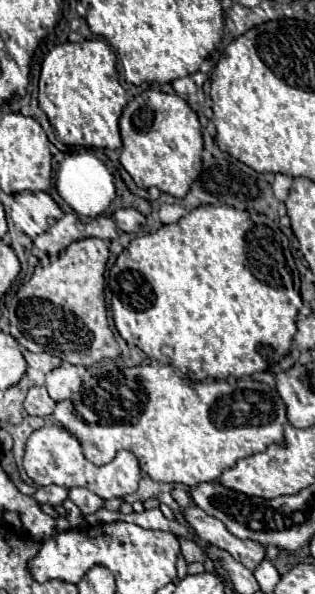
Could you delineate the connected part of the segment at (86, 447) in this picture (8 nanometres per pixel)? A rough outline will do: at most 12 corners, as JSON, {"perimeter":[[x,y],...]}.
{"perimeter":[[112,369],[52,421],[94,465],[212,483],[282,441],[272,385]]}

